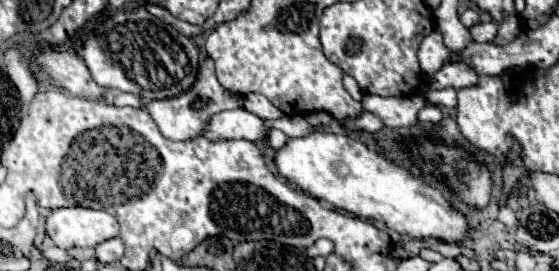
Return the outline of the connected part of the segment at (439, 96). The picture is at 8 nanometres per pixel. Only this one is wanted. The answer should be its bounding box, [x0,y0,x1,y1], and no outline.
[427,88,457,108]

